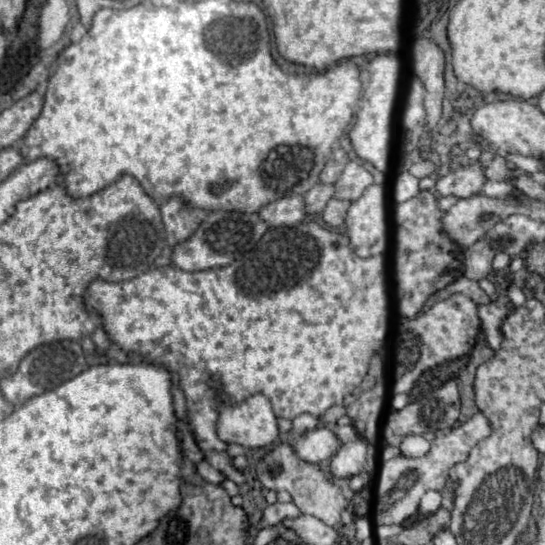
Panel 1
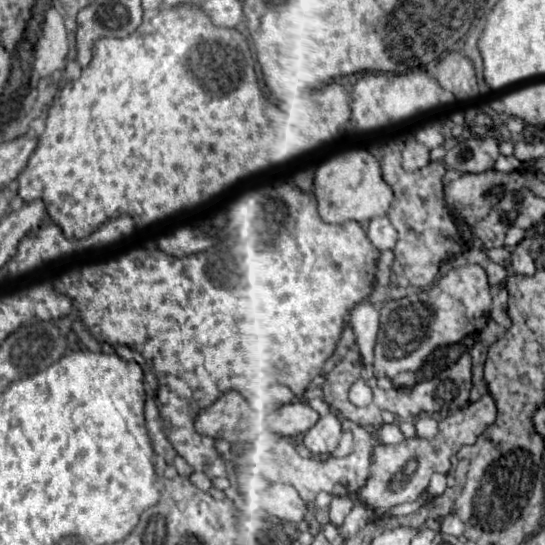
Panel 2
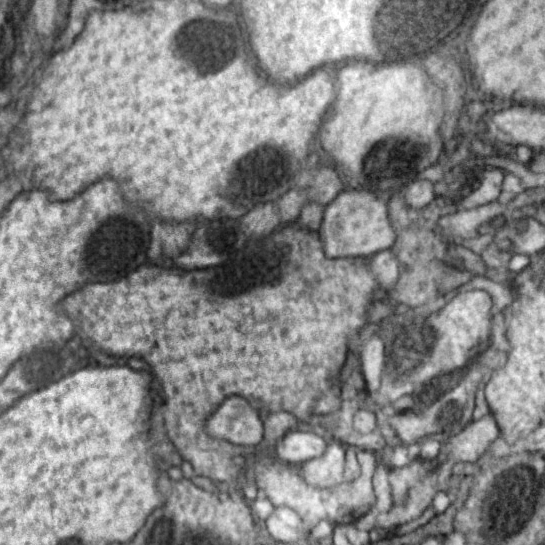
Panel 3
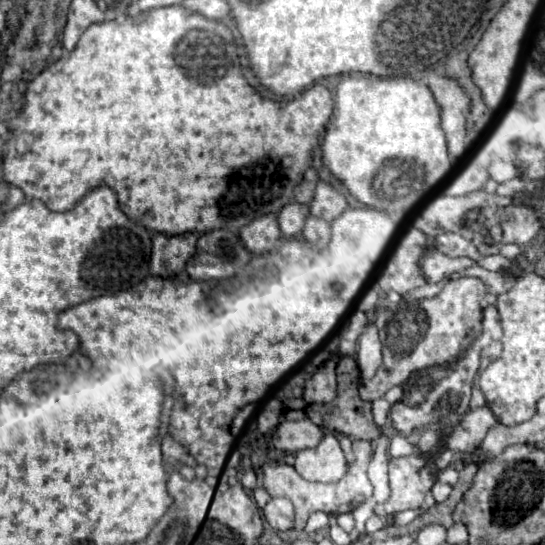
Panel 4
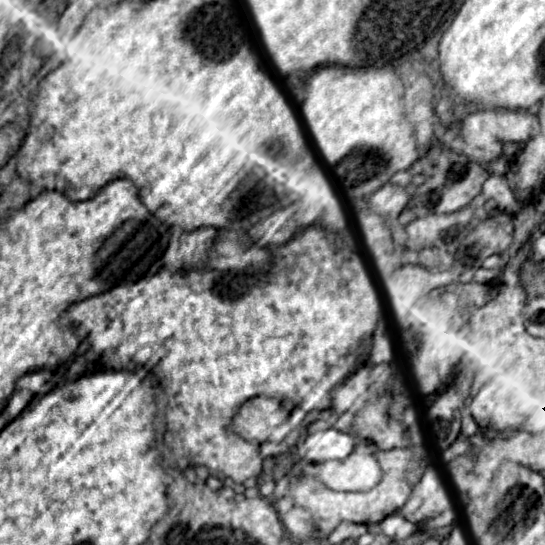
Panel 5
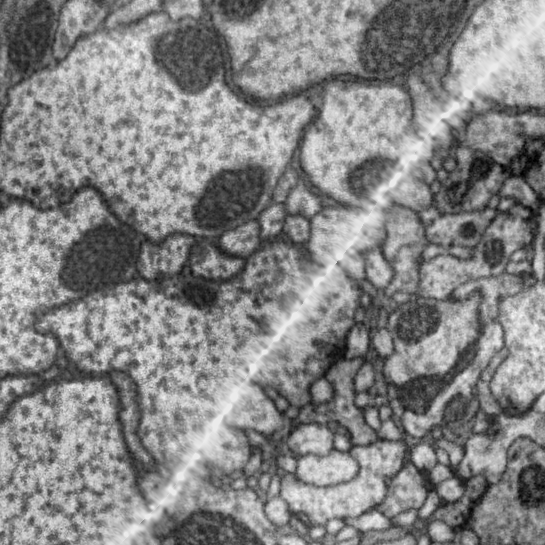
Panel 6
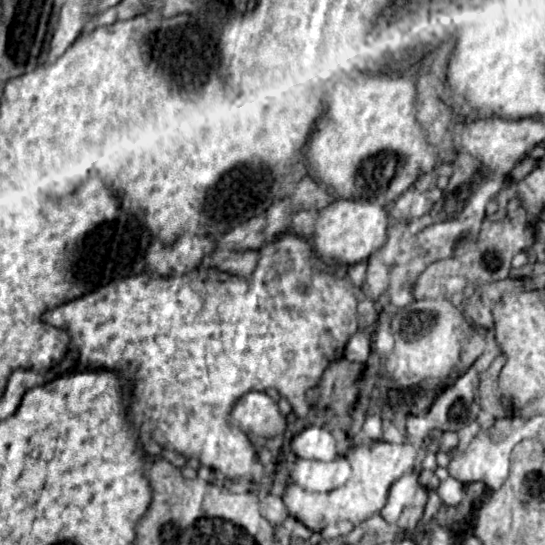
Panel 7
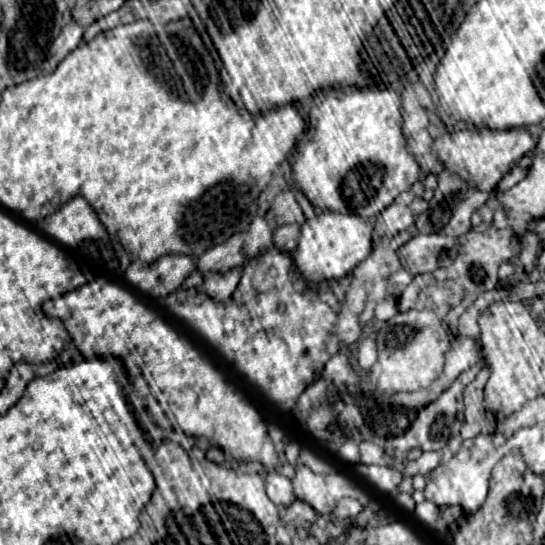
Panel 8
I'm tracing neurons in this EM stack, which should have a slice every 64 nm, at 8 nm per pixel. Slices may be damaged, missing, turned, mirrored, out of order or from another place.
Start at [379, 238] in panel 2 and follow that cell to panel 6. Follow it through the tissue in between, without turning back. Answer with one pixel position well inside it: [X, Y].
[379, 271]

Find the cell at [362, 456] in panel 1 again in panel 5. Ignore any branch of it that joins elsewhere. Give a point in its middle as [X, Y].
[360, 472]

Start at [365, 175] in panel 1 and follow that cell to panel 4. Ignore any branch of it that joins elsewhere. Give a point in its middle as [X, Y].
[330, 205]

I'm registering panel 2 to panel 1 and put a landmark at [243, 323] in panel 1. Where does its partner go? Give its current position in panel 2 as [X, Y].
[219, 317]

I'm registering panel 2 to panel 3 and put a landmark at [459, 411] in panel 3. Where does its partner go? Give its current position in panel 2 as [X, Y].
[456, 390]

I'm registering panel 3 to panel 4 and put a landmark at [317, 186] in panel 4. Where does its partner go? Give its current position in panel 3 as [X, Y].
[310, 174]

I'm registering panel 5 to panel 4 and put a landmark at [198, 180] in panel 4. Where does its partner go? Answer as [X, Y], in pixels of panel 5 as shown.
[222, 171]

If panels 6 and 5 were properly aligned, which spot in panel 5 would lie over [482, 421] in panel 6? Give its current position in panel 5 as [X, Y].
[465, 443]

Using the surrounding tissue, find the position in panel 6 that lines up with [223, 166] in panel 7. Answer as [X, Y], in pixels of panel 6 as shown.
[211, 174]

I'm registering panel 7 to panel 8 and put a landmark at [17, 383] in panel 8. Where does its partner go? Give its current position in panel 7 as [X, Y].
[16, 391]

